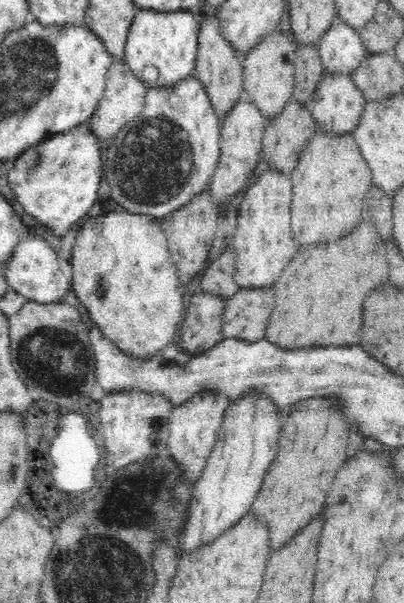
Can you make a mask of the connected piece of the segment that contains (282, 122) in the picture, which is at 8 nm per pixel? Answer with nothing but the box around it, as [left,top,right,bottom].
[262,101,317,173]

